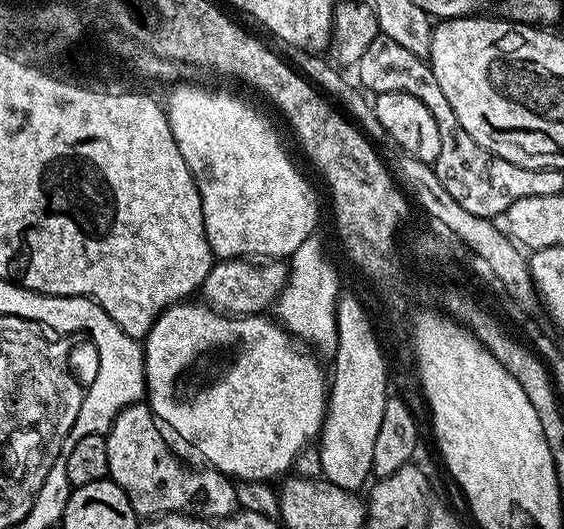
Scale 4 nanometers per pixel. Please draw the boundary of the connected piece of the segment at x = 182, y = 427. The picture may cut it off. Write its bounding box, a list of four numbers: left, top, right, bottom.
[143,302,329,482]

